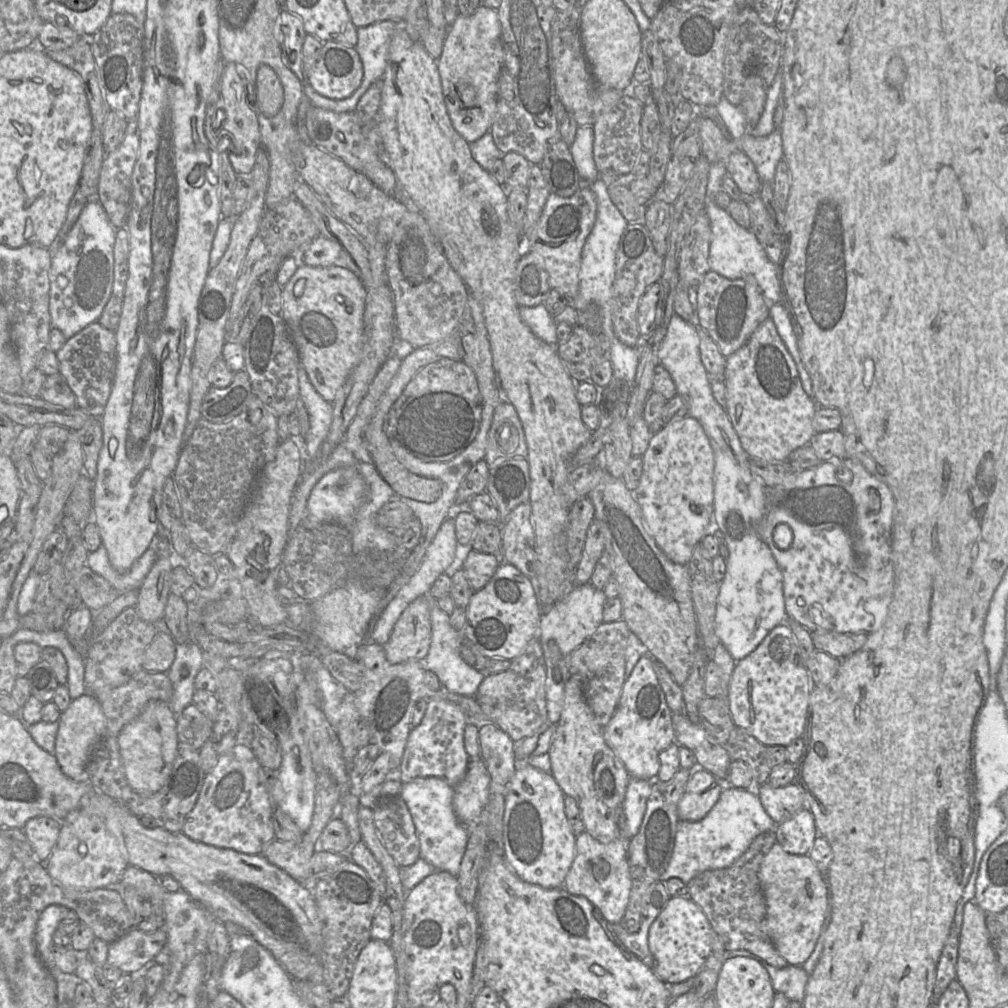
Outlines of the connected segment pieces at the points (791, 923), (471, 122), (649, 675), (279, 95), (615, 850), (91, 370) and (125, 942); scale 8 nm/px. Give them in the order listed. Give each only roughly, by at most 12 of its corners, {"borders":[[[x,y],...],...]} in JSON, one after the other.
{"borders":[[[775,842],[761,862],[765,932],[788,965],[820,935],[827,883]],[[497,9],[448,28],[437,66],[451,123],[490,132],[504,49]],[[644,654],[626,678],[605,742],[649,781],[675,743],[672,715]],[[266,65],[257,71],[256,105],[268,118],[283,104],[283,88]],[[583,831],[563,884],[612,925],[630,899],[628,841]],[[96,321],[56,353],[77,407],[101,418],[117,363],[115,332]],[[164,927],[109,943],[106,967],[137,975],[166,943]]]}

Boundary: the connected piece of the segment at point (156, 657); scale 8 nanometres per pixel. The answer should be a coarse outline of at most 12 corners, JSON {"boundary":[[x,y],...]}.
{"boundary":[[158,631],[145,650],[143,669],[167,673],[176,642]]}

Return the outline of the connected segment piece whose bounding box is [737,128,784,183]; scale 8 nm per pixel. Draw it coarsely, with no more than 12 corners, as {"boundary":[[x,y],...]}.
{"boundary":[[780,129],[738,141],[762,182],[773,183],[784,157]]}

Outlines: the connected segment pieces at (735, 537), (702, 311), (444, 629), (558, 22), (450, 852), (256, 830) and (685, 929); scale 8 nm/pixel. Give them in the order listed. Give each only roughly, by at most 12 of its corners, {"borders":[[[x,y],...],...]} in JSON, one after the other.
{"borders":[[[674,313],[659,349],[714,453],[714,523],[729,550],[715,634],[734,660],[786,622],[783,575],[757,533],[752,473]],[[709,271],[699,328],[727,358],[770,316],[754,277]],[[429,600],[431,643],[424,660],[442,688],[472,697],[486,672],[459,653],[460,633]],[[577,6],[551,24],[556,93],[569,146],[626,93],[595,81]],[[438,777],[402,784],[420,857],[458,876],[469,827]],[[236,744],[182,833],[244,854],[275,839],[267,770]],[[670,897],[648,932],[664,983],[695,977],[713,932],[690,897]]]}

